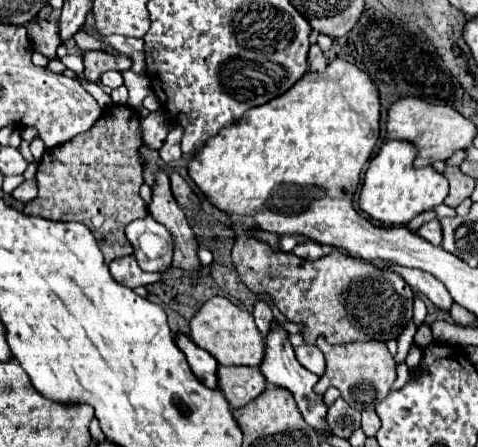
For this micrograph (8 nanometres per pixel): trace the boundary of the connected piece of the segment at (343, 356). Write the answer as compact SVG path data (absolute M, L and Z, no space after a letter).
M317 339L317 347L325 355L325 373L319 377L315 391L319 395L329 387L337 387L341 397L355 409L371 409L375 403L385 399L395 381L395 361L387 351L385 343L349 343L349 345L329 345L325 339Z

